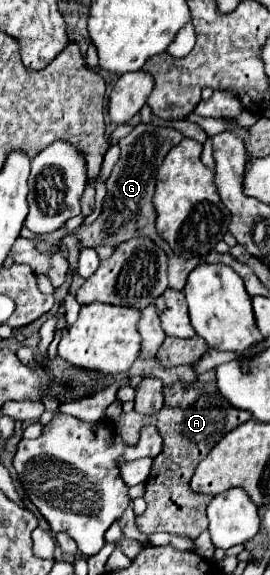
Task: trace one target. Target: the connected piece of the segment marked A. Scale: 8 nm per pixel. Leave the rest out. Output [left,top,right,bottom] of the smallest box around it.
[116,381,252,539]

